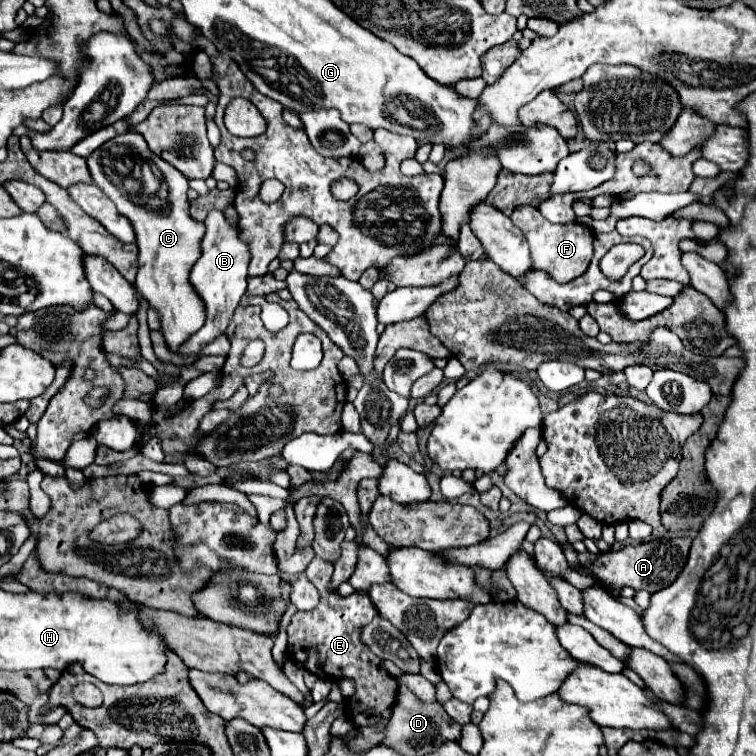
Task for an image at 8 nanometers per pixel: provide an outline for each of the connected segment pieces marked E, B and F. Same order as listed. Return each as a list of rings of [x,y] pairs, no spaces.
[[[319,557],[313,559],[307,569],[305,569],[307,579],[319,589],[321,593],[321,601],[315,609],[311,611],[297,611],[291,619],[291,625],[287,627],[289,633],[289,655],[301,663],[307,671],[313,671],[317,677],[321,679],[353,679],[355,681],[355,689],[357,693],[349,699],[349,703],[345,703],[347,707],[347,715],[355,717],[361,713],[371,715],[371,719],[351,719],[357,727],[365,727],[371,725],[379,719],[387,721],[391,717],[391,705],[395,703],[397,697],[397,683],[391,681],[387,669],[383,667],[381,659],[373,655],[373,651],[369,651],[369,647],[365,647],[365,643],[361,643],[361,627],[365,627],[365,623],[369,623],[375,615],[377,609],[373,607],[369,597],[359,597],[359,595],[339,595],[339,591],[329,589],[331,587],[331,575],[333,575],[333,565],[329,561],[321,561]]]
[[[209,211],[207,219],[207,233],[201,239],[201,257],[195,261],[189,283],[205,303],[207,319],[205,325],[193,333],[185,343],[181,343],[181,349],[177,349],[177,355],[181,357],[191,357],[191,355],[201,355],[203,347],[209,345],[213,339],[225,333],[225,329],[231,323],[233,311],[239,305],[241,297],[245,295],[247,289],[247,265],[249,265],[249,251],[243,241],[239,241],[239,227],[231,227],[221,211]]]
[[[521,205],[511,213],[511,221],[525,233],[529,249],[531,249],[531,259],[533,259],[533,269],[541,269],[549,273],[557,283],[569,283],[575,277],[579,277],[591,263],[593,257],[593,239],[595,233],[591,227],[581,225],[581,223],[565,223],[565,225],[555,225],[549,223],[537,207],[531,205]]]

